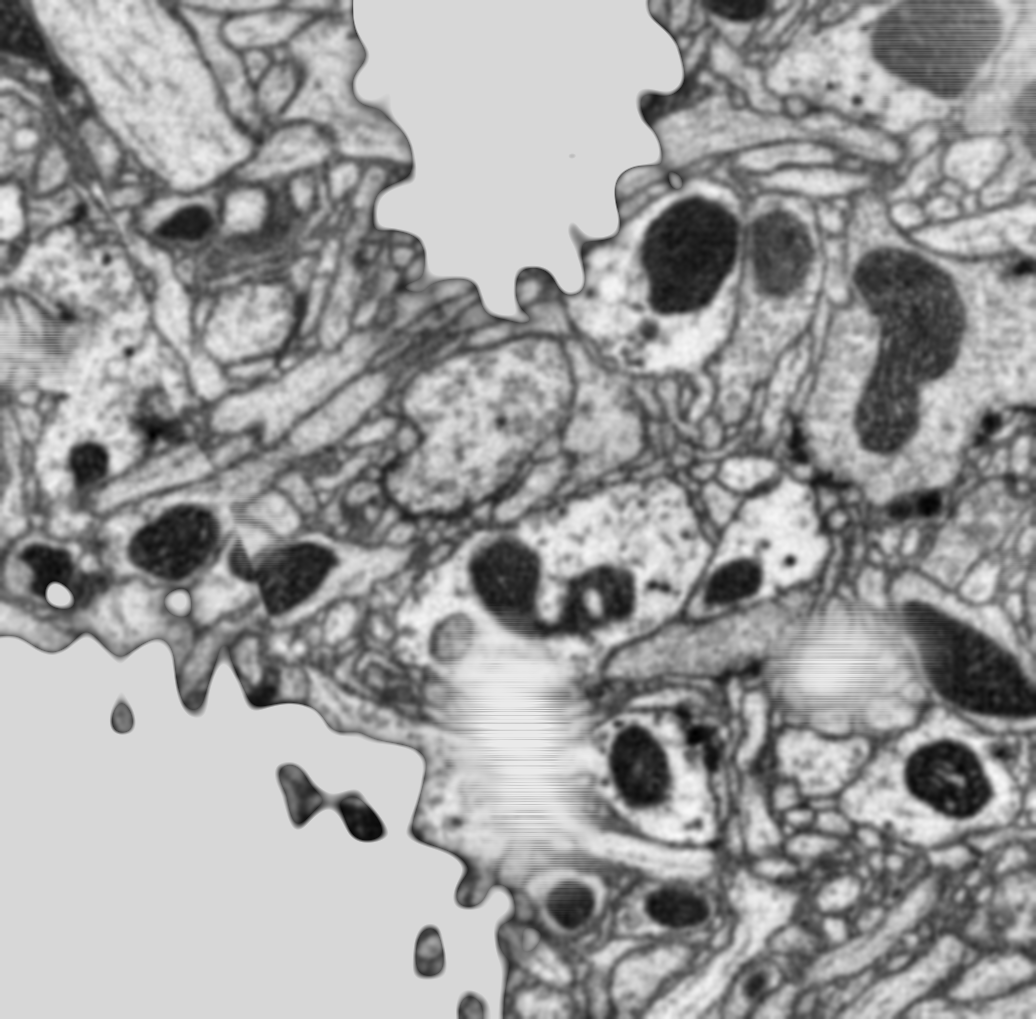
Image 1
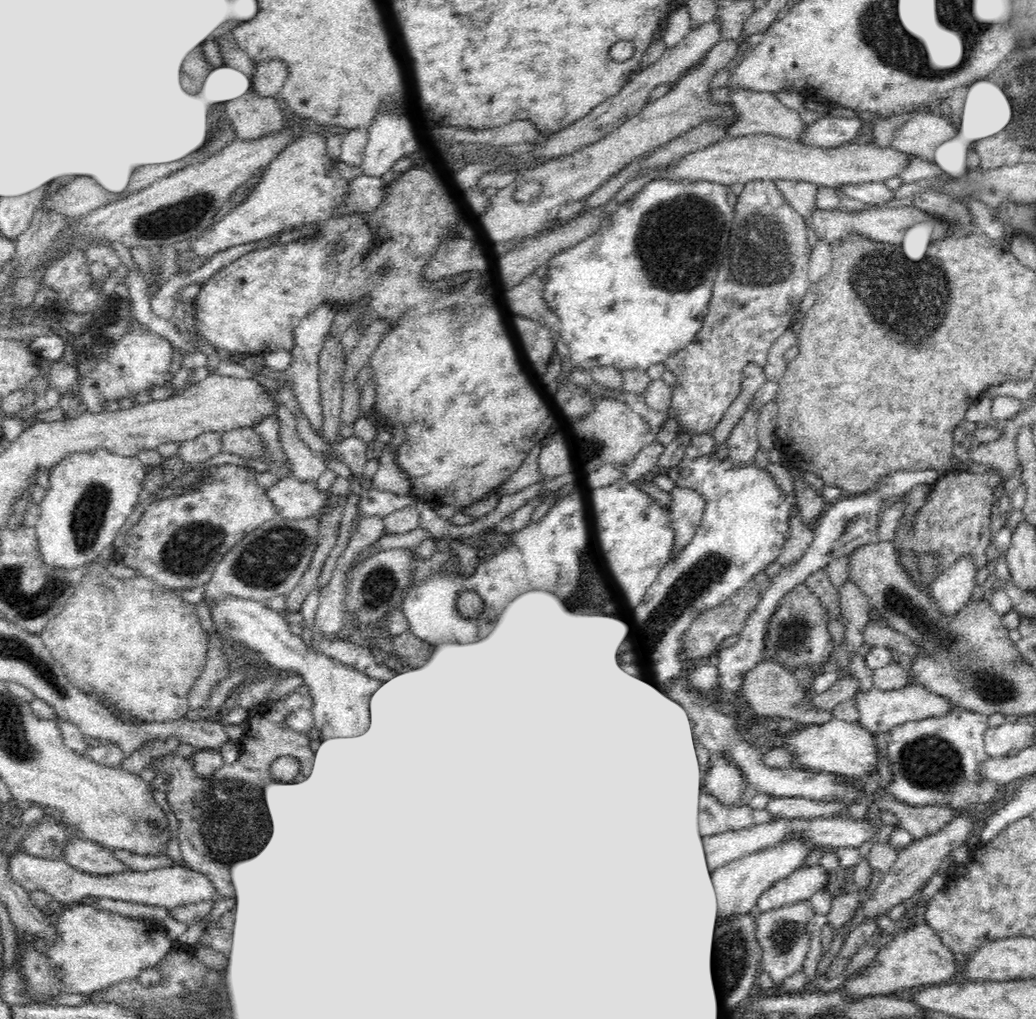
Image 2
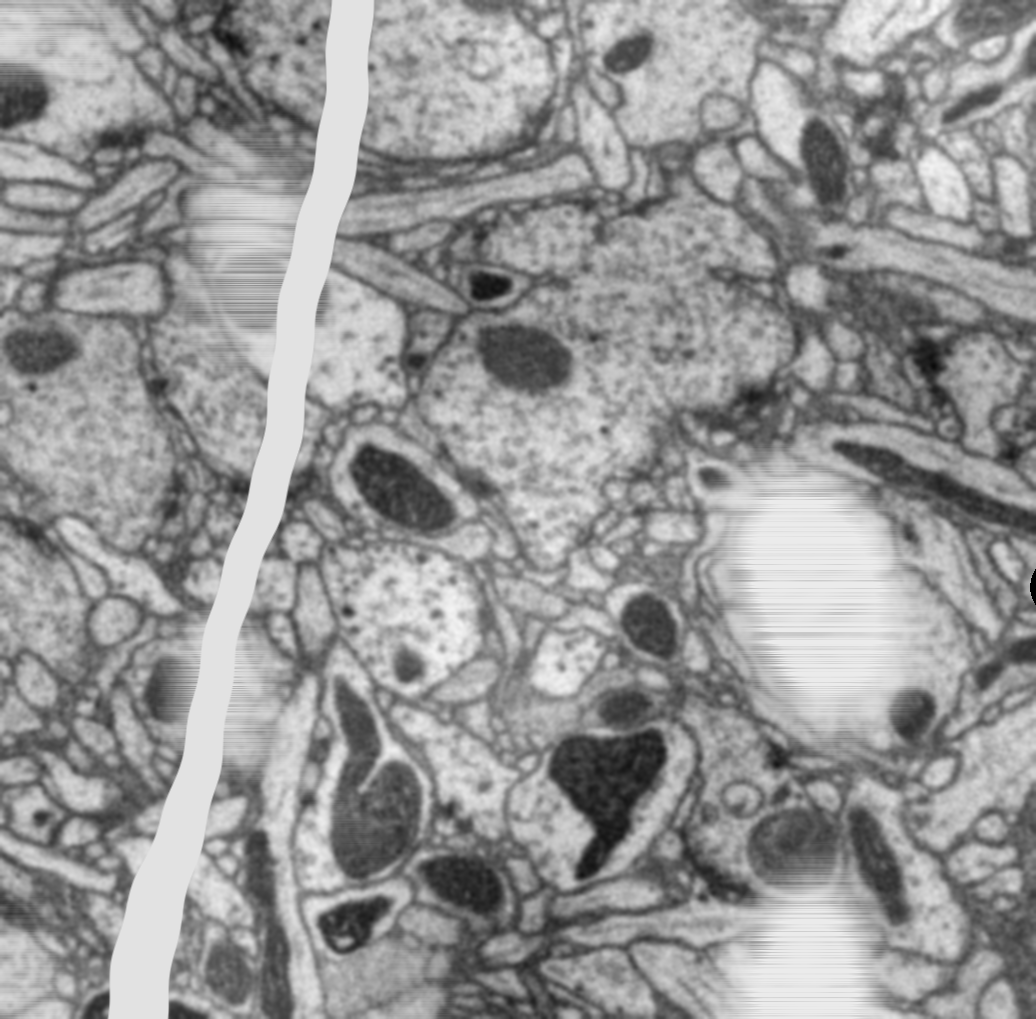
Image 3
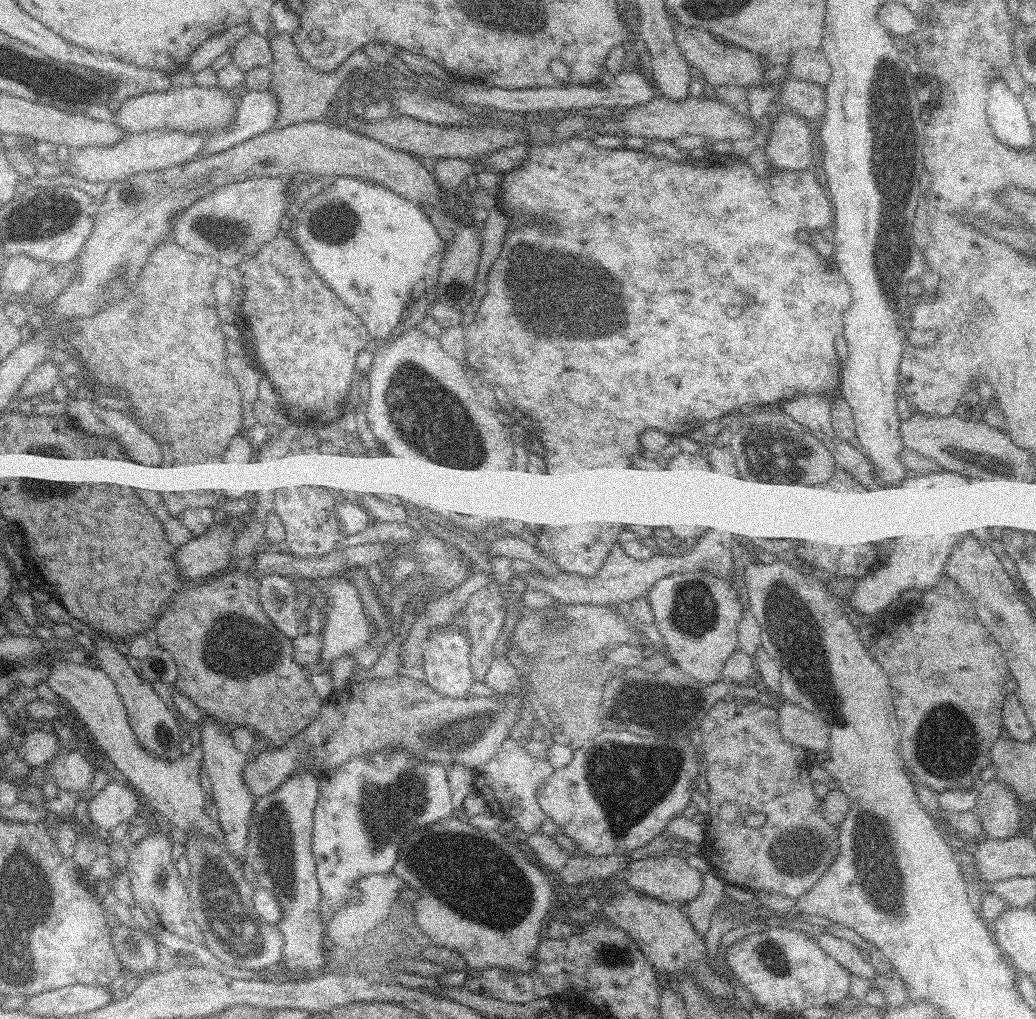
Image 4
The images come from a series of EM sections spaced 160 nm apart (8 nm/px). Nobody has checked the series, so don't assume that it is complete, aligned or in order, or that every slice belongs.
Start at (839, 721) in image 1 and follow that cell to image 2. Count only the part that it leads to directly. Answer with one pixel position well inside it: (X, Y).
(771, 692)

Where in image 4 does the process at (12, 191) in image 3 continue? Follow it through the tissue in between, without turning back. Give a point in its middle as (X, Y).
(195, 110)

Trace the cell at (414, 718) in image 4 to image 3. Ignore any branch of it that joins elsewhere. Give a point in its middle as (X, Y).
(224, 817)

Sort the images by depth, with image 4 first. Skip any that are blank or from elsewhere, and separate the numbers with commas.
4, 3, 2, 1

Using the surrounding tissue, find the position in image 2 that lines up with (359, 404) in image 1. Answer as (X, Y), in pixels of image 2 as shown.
(365, 382)

